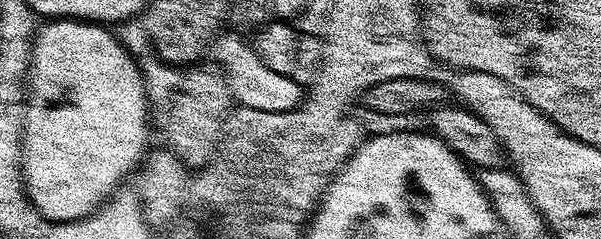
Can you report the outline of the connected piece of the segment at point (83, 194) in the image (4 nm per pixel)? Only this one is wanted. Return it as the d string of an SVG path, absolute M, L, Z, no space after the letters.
M49 20L36 31L33 42L32 63L29 68L29 89L25 107L25 134L21 137L21 173L25 175L25 190L30 200L37 206L37 211L50 223L77 222L87 218L98 209L122 185L121 178L138 169L145 146L145 86L141 83L141 71L134 64L127 51L112 33L109 34L104 25L86 22L84 20Z

